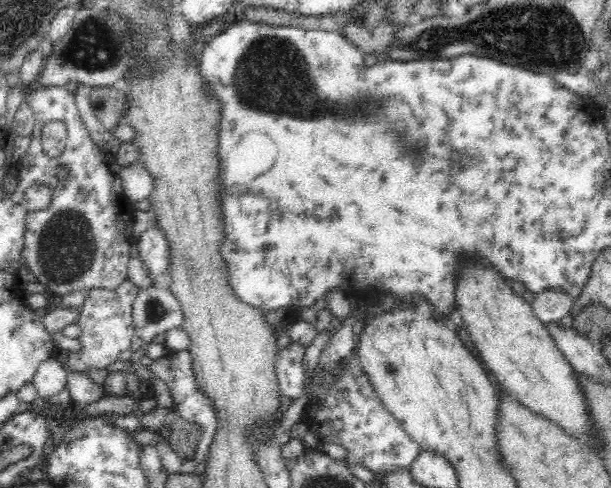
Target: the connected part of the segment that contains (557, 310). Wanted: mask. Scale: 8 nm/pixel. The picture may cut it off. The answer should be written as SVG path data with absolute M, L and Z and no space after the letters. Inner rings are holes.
M544 289L542 293L535 294L531 303L533 312L538 319L546 324L560 321L566 317L573 307L574 299L562 289Z

